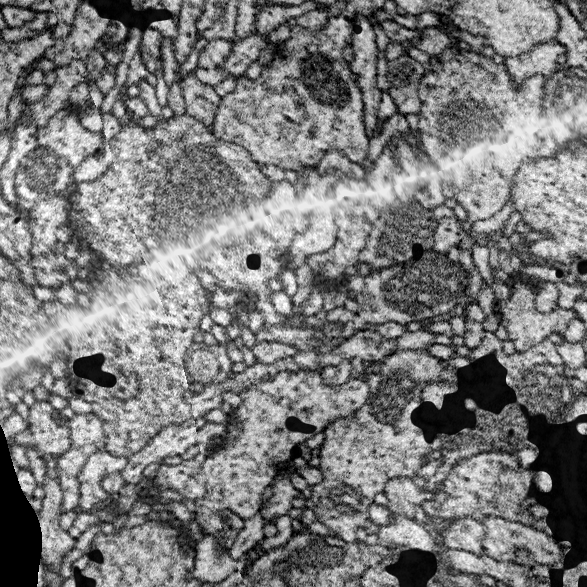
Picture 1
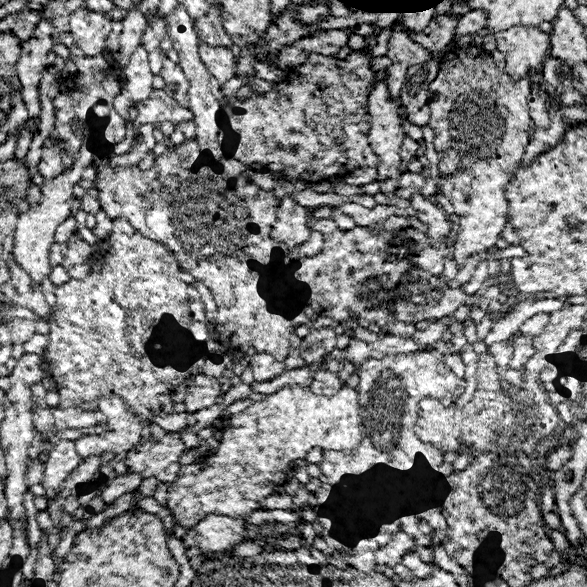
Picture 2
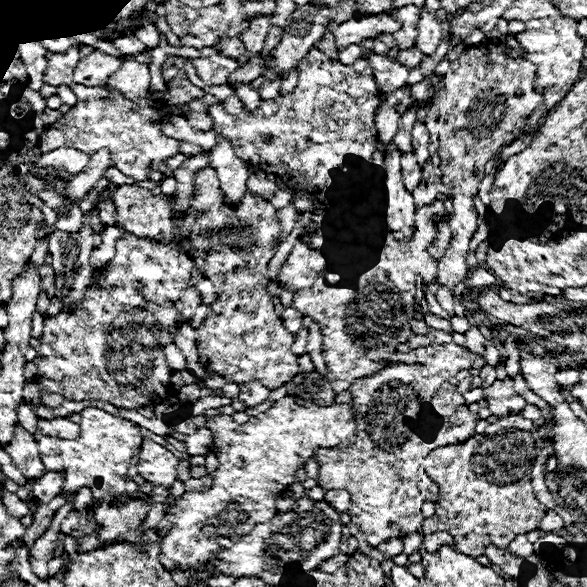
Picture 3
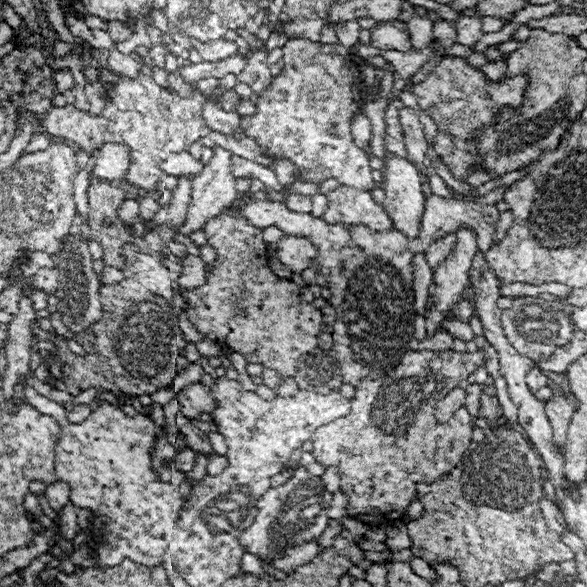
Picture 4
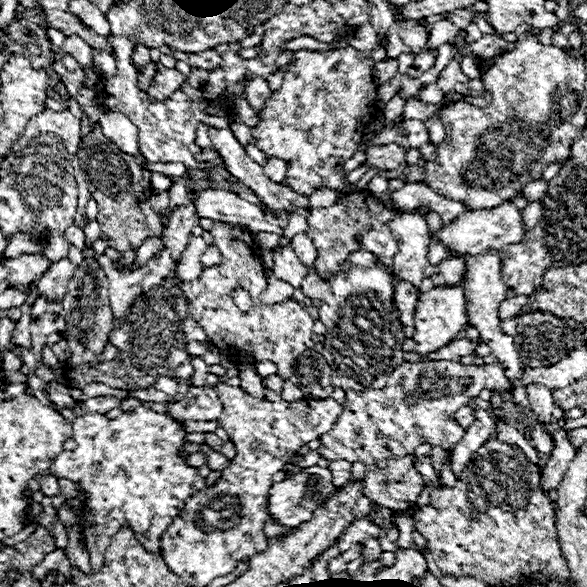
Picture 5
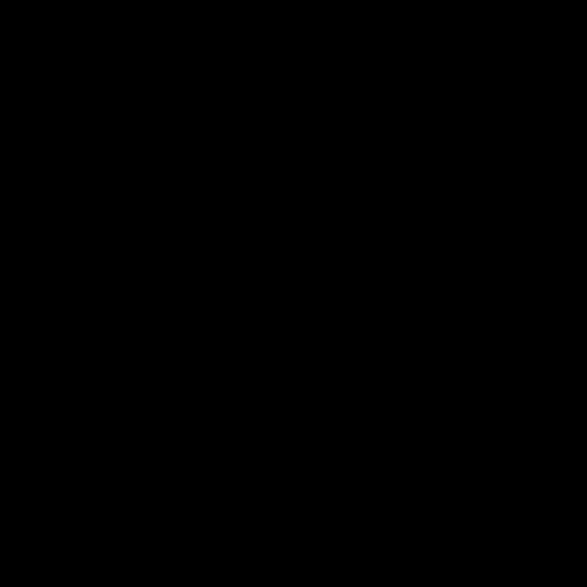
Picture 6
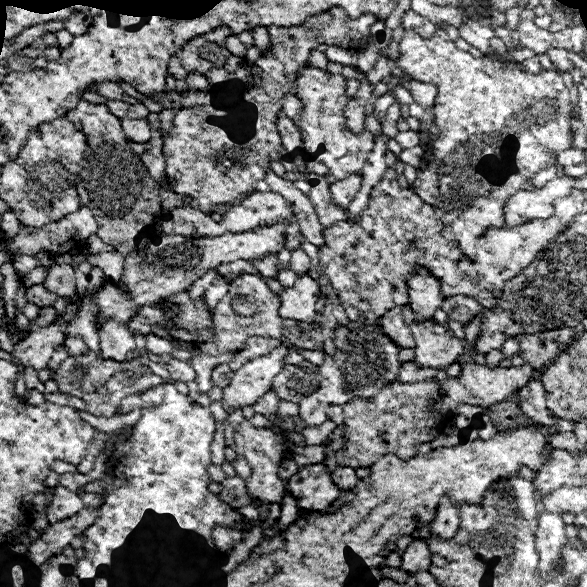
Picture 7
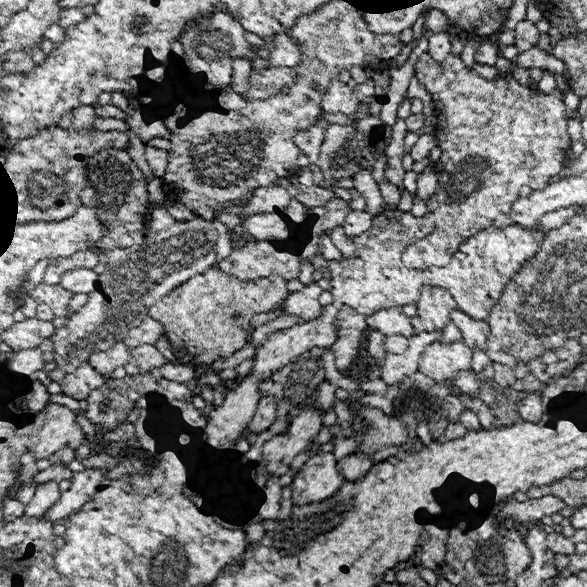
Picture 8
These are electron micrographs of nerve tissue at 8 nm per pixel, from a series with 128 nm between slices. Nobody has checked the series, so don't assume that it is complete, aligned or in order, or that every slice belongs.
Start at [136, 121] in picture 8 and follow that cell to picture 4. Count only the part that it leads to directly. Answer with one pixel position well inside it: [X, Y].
[113, 160]

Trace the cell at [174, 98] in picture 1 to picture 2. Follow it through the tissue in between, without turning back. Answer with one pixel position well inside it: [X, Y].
[183, 131]

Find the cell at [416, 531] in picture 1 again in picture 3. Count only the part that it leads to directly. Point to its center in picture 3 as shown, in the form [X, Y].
[444, 574]

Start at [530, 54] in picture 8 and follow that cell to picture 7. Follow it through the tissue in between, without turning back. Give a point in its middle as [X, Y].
[560, 57]

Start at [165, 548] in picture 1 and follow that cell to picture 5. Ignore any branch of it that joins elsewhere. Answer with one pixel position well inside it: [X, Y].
[130, 572]

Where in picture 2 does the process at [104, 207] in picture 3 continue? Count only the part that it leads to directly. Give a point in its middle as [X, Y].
[104, 225]

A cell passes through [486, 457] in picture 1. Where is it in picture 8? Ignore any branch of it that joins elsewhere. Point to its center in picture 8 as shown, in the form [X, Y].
[479, 555]

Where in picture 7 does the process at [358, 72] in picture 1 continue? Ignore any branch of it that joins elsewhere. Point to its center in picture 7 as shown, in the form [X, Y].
[424, 297]

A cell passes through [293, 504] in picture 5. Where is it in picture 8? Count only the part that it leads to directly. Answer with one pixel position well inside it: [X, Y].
[318, 479]

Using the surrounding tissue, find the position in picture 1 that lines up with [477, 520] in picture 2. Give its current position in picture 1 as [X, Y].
[478, 497]

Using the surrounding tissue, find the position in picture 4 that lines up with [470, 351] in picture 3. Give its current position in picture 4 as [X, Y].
[459, 357]

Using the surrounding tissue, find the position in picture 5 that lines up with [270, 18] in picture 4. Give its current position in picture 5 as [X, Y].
[265, 28]

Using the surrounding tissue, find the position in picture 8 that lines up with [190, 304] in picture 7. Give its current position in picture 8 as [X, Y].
[194, 303]

